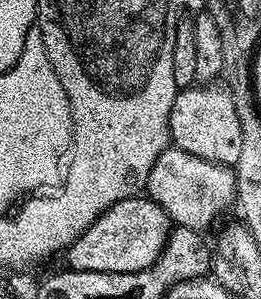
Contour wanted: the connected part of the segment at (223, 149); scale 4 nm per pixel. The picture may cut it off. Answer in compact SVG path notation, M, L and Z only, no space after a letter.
M194 85L178 90L175 101L171 105L171 117L169 118L169 138L172 146L183 149L195 157L203 157L203 161L234 165L239 160L239 152L242 151L242 130L239 125L238 114L232 100L232 93L224 86L218 85Z

